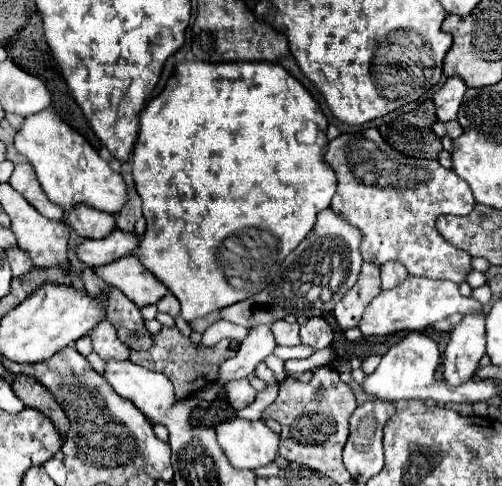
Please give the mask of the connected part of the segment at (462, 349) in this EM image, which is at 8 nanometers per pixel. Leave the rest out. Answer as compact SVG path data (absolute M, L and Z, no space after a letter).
M474 311L452 329L444 351L444 379L448 385L466 383L486 353L486 313Z

